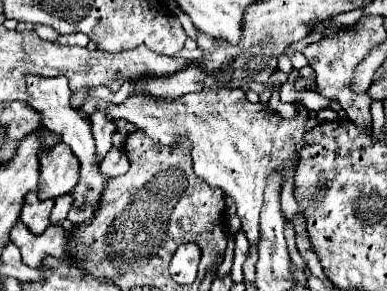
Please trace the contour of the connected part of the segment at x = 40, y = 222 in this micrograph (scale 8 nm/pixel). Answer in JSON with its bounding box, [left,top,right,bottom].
[20,191,54,233]

